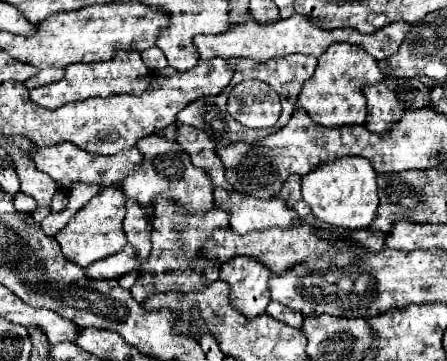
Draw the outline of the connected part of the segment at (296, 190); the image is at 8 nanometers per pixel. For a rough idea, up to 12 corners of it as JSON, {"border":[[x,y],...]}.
{"border":[[302,176],[286,178],[280,196],[300,218],[310,214],[300,194]]}

